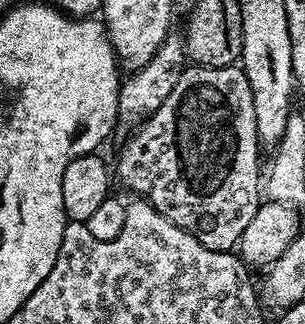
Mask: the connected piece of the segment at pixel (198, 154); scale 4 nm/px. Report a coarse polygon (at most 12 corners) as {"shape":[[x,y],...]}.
{"shape":[[187,67],[116,180],[208,250],[260,203],[241,67]]}

